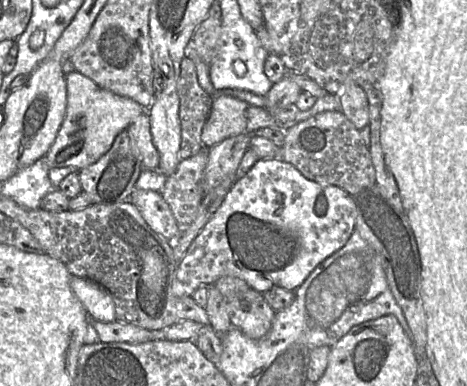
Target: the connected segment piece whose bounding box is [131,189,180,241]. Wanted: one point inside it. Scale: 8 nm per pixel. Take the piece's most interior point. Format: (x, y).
(154, 209)

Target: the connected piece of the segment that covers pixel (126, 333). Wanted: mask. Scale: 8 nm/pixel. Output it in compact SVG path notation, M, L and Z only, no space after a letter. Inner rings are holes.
M90 320L90 324L97 331L101 343L144 343L152 341L152 331L135 327L132 325L109 322L104 323L97 320Z

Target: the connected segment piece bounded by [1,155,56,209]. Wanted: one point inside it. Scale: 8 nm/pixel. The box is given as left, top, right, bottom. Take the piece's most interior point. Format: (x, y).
(27, 187)

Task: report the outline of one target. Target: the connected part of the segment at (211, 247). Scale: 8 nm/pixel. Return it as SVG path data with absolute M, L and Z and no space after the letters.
M259 158L244 177L235 180L221 206L187 249L178 263L171 292L177 297L191 296L198 287L212 286L226 276L241 278L262 294L273 287L295 291L321 262L347 243L355 223L356 206L347 191L305 177L282 158Z

